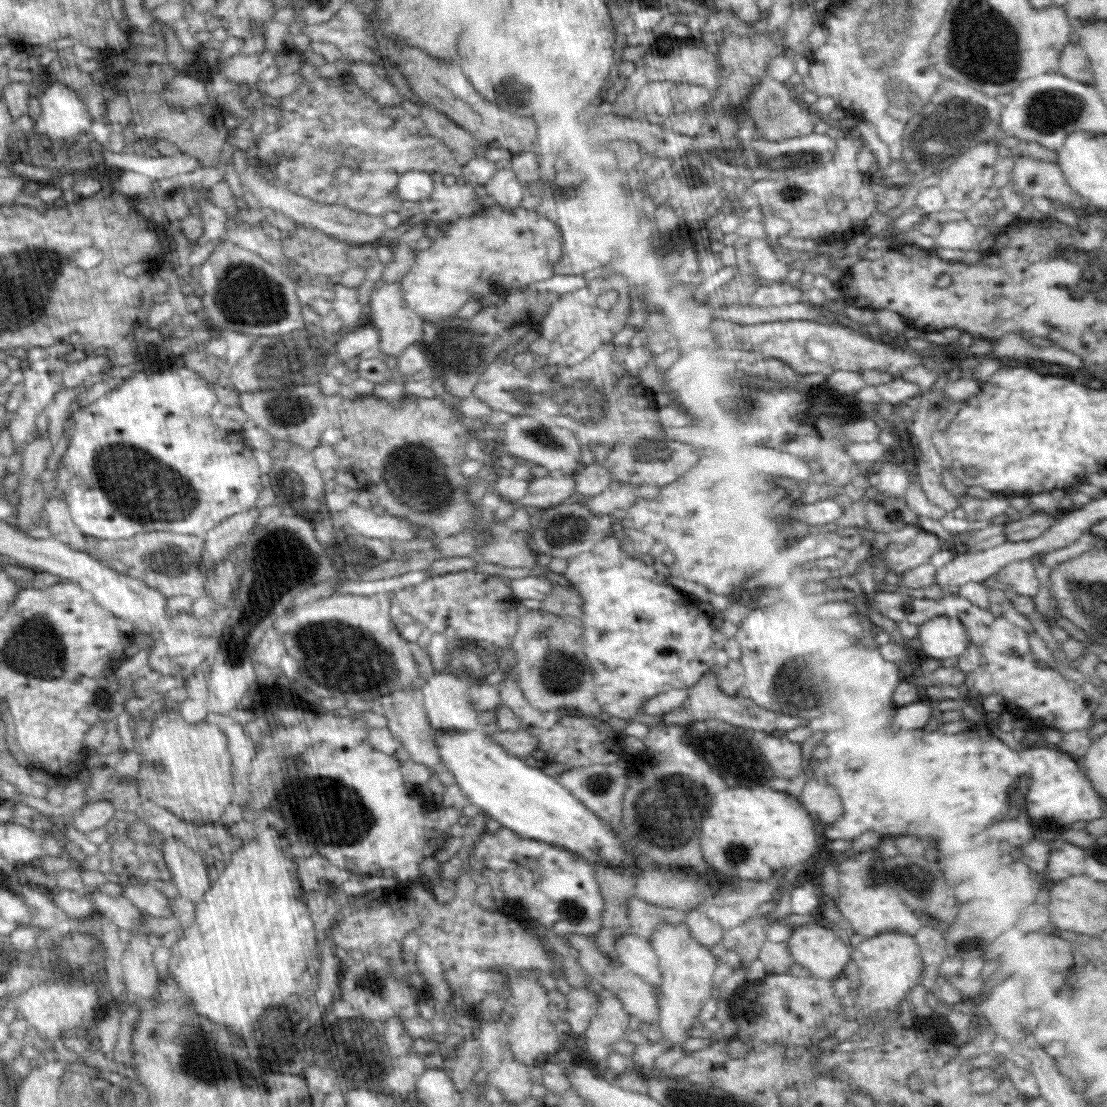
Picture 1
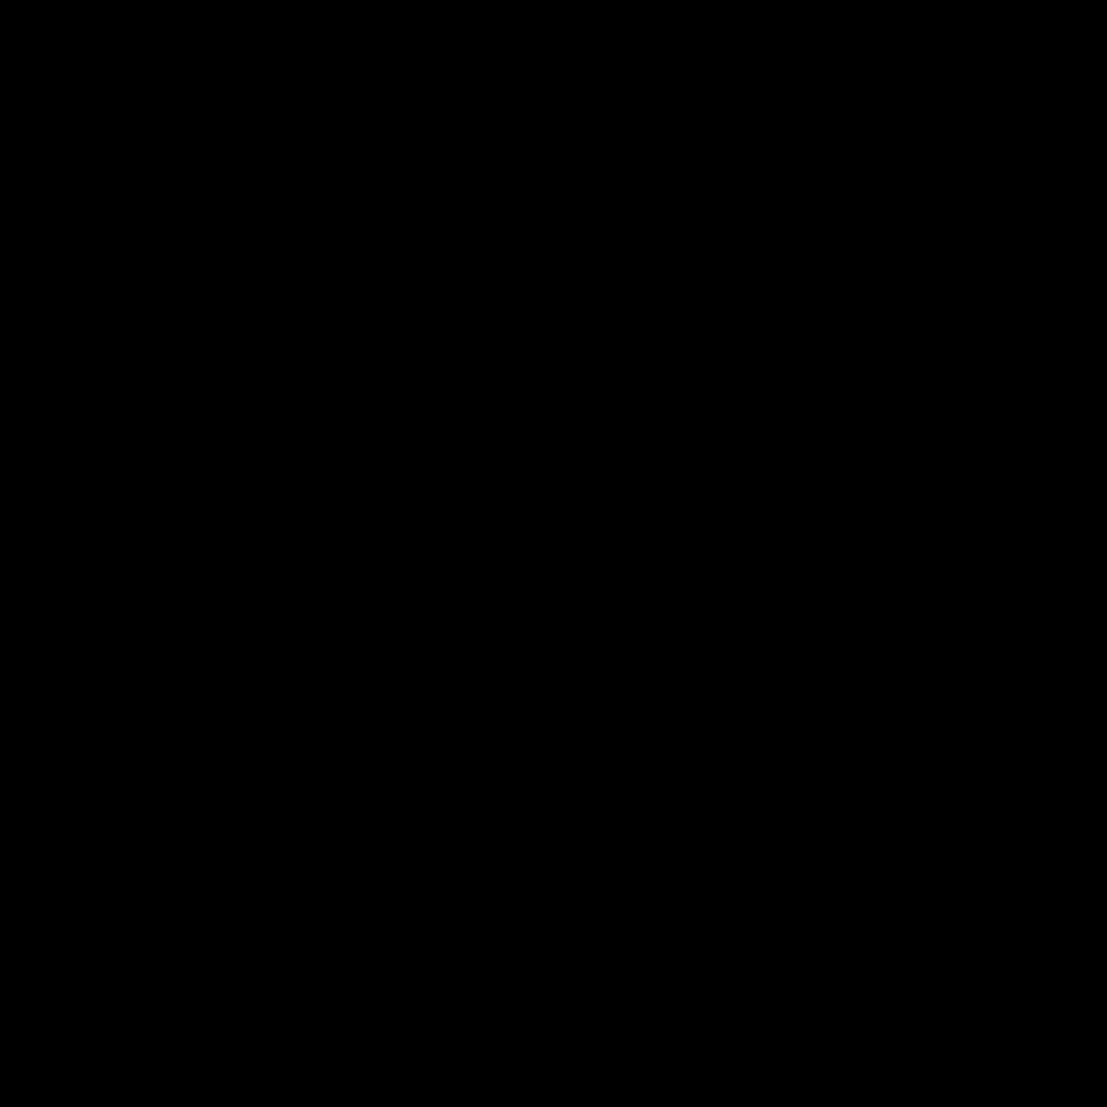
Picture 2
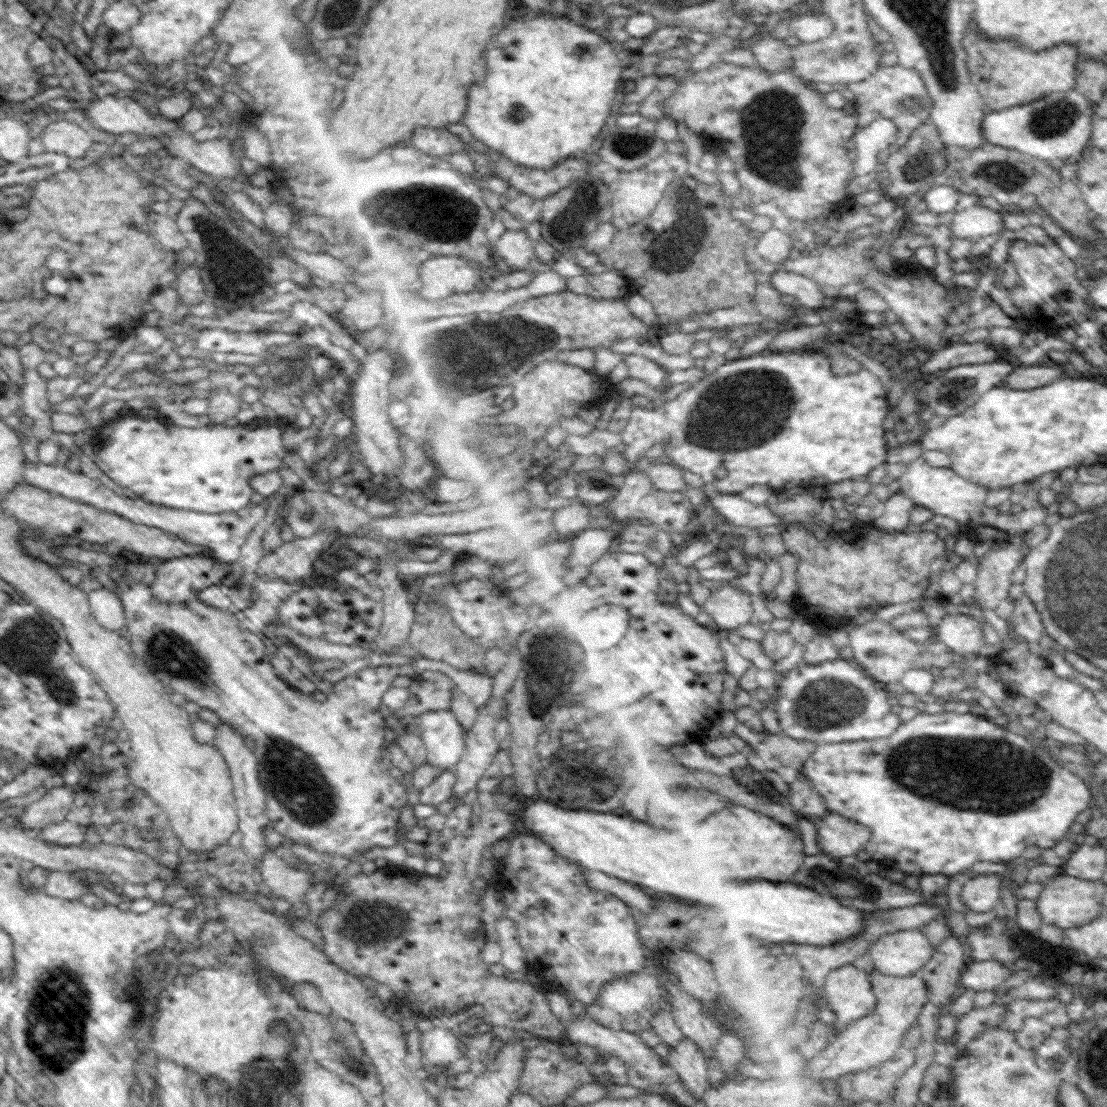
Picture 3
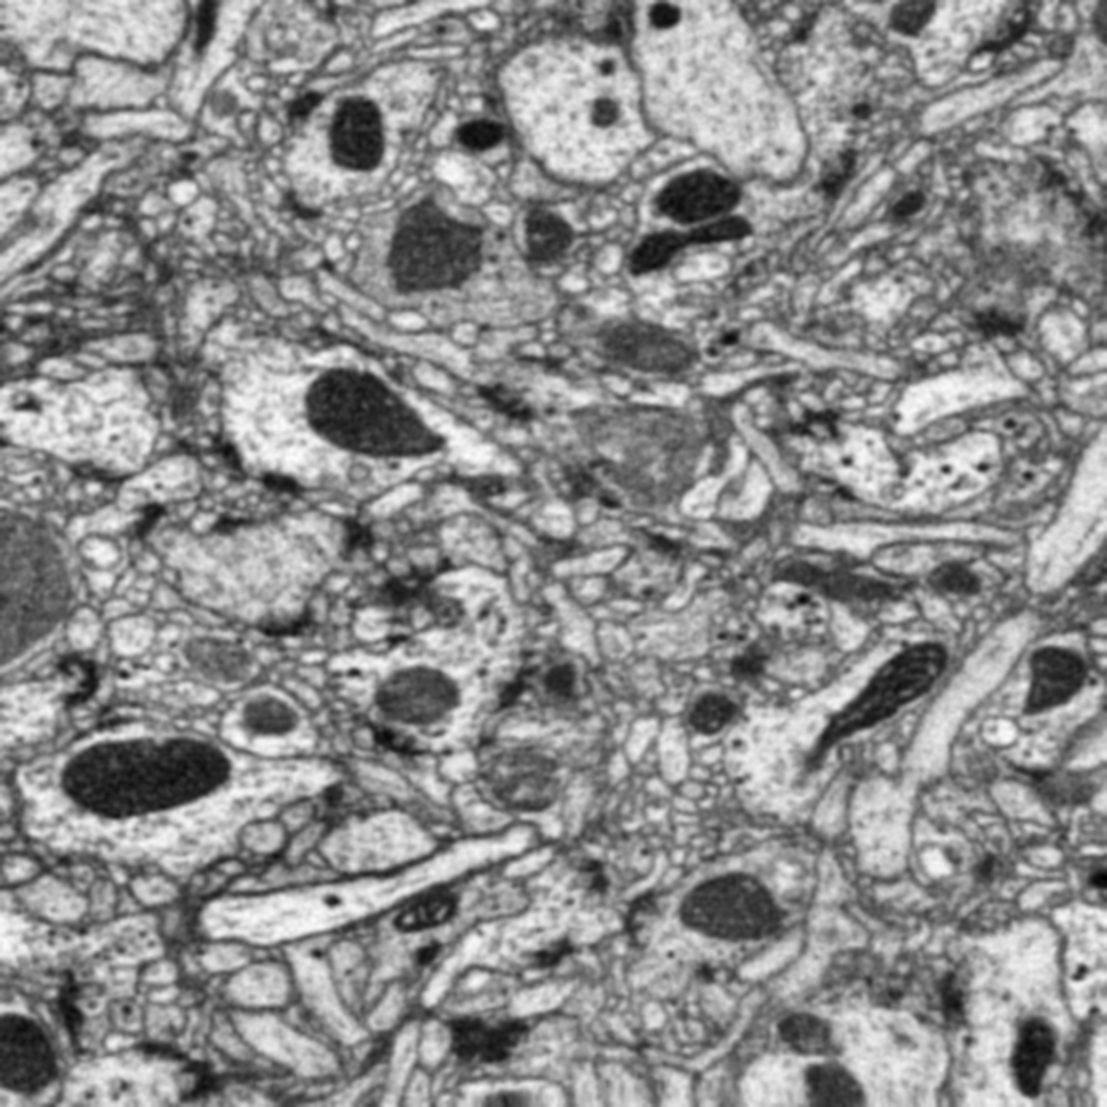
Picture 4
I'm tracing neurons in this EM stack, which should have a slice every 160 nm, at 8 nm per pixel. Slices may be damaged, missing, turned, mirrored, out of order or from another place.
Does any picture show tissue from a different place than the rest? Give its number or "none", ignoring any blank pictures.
none

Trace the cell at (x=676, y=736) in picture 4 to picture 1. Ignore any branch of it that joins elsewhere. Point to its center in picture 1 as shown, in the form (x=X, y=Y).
(x=446, y=706)

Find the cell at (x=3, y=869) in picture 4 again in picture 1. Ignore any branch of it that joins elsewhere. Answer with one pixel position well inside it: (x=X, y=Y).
(x=1065, y=860)

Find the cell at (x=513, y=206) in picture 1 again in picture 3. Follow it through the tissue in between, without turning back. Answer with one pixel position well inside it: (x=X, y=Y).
(x=516, y=249)

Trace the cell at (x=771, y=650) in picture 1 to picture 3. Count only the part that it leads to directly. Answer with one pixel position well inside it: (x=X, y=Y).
(x=834, y=703)

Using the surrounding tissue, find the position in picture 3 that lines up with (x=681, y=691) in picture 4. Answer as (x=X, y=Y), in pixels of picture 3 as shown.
(x=432, y=694)

